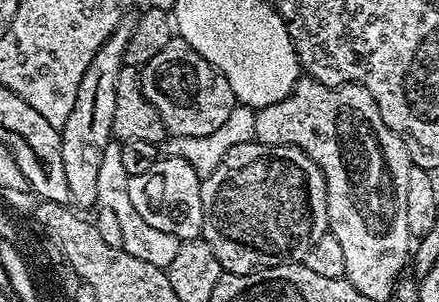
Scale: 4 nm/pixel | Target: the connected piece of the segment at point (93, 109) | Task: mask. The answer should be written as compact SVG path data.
M120 17L117 28L109 36L109 40L105 40L105 44L97 48L97 56L89 60L89 68L85 68L85 76L81 76L81 88L77 88L73 112L69 112L69 120L65 120L65 124L59 130L61 164L65 164L69 196L71 202L83 212L87 212L87 209L90 211L99 200L97 175L101 169L101 156L105 156L105 148L113 142L111 129L113 108L117 104L117 72L121 72L123 67L125 48L129 44L129 36L133 34L134 27L134 17Z

